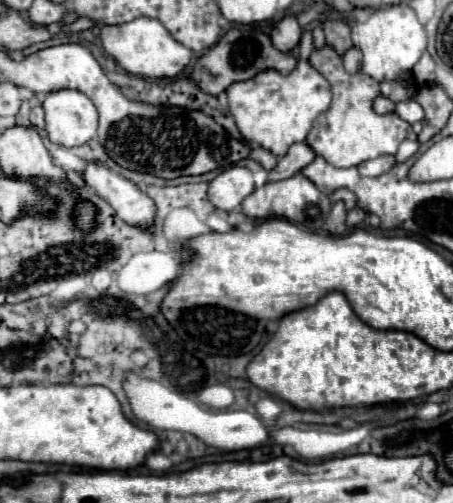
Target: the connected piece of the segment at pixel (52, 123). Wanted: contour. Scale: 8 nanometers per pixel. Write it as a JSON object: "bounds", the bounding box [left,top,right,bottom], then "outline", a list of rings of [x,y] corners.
{"bounds":[44,89,98,147],"outline":[[[62,89],[48,93],[44,99],[46,133],[52,143],[78,147],[96,137],[98,111],[80,91]]]}

